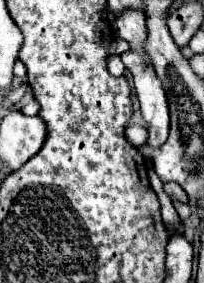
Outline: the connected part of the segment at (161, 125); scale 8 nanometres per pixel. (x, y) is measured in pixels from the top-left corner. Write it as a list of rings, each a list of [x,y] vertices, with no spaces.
[[[133,52],[121,54],[123,64],[133,72],[135,92],[141,104],[141,116],[147,122],[147,146],[159,148],[169,134],[169,114],[167,114],[167,98],[163,94],[163,86]]]

